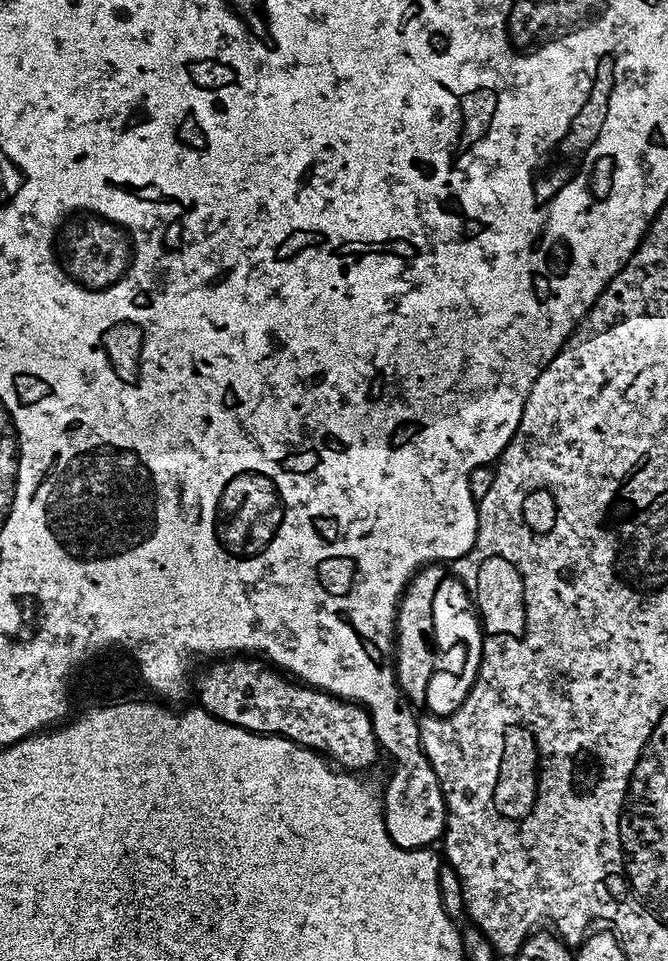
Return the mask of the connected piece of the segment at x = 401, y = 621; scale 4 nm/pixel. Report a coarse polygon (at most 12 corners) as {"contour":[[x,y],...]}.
{"contour":[[440,564],[413,576],[396,610],[396,683],[424,703],[438,667],[434,594]]}

